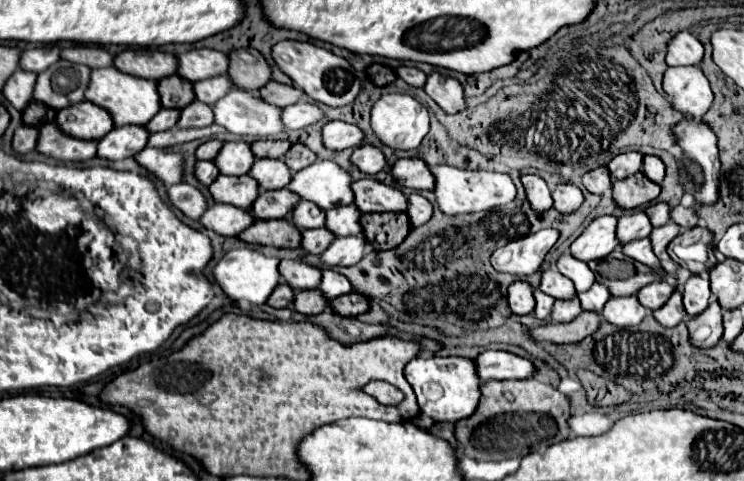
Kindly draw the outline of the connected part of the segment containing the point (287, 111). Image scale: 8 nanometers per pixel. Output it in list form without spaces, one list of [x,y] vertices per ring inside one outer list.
[[[295,103],[283,109],[285,129],[303,129],[307,125],[321,121],[323,117],[323,111],[313,103]]]

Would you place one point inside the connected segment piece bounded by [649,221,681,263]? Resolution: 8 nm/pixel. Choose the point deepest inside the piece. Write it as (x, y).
(660, 236)

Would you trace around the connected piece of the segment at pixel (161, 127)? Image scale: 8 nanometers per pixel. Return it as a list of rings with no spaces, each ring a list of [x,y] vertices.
[[[161,109],[145,127],[149,133],[157,133],[157,131],[165,131],[165,129],[173,129],[179,121],[179,111],[177,109]]]

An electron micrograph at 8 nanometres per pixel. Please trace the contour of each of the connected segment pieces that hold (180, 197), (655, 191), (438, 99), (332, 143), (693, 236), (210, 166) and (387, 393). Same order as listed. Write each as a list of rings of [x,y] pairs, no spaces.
[[[187,183],[171,185],[169,187],[169,199],[179,211],[183,211],[191,219],[199,219],[207,211],[205,195],[197,187],[191,187]]]
[[[643,171],[625,177],[625,179],[615,179],[613,181],[613,199],[619,207],[625,209],[635,209],[643,203],[649,203],[657,199],[659,195],[659,185],[649,181]]]
[[[433,71],[423,89],[445,113],[457,113],[467,107],[463,85],[455,77]]]
[[[331,121],[323,127],[323,139],[325,139],[325,147],[333,151],[341,151],[347,147],[363,145],[365,133],[357,125],[343,123],[343,121]]]
[[[695,227],[695,229],[683,231],[683,233],[675,239],[675,243],[683,243],[683,245],[691,245],[691,243],[697,243],[697,241],[707,241],[707,243],[711,243],[711,241],[713,241],[713,233],[711,233],[709,229],[705,229],[705,227]]]
[[[197,161],[195,167],[195,175],[203,185],[211,185],[217,177],[219,177],[219,169],[215,165],[215,161]]]
[[[371,381],[371,383],[367,383],[365,393],[369,393],[379,403],[387,406],[398,405],[404,399],[404,394],[395,385],[391,385],[387,381]]]

